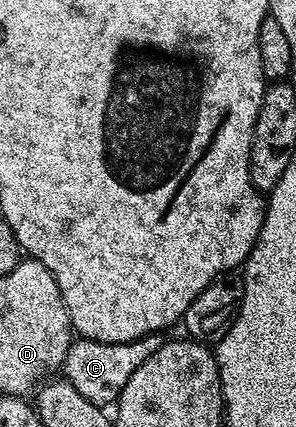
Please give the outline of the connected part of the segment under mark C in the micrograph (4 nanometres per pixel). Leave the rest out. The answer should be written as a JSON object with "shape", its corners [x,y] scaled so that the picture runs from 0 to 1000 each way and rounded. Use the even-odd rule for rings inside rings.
{"shape":[[[537,780],[493,785],[432,803],[358,803],[277,789],[257,792],[230,817],[226,834],[216,836],[206,857],[209,885],[233,902],[247,902],[247,911],[260,911],[260,920],[274,920],[287,939],[314,939],[338,948],[385,946],[409,911],[422,911],[422,892],[436,892],[436,883],[463,874],[473,855],[486,845],[503,845],[517,827],[530,827],[530,817],[544,817],[554,799],[554,787]]]}

